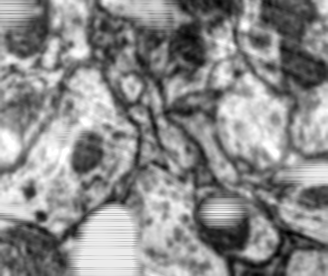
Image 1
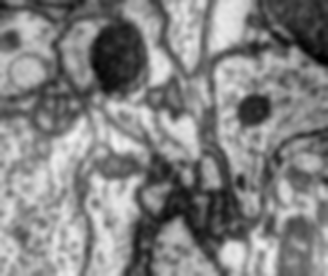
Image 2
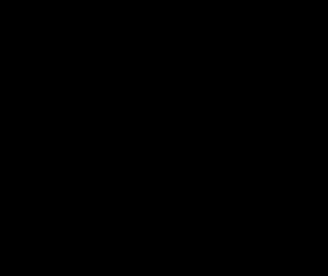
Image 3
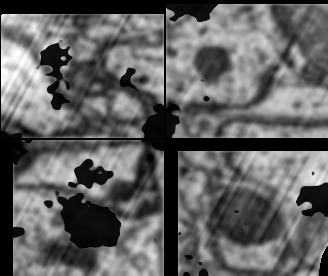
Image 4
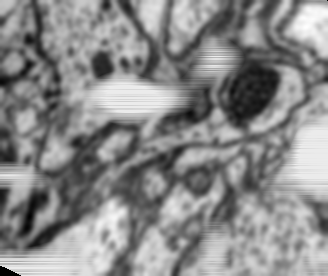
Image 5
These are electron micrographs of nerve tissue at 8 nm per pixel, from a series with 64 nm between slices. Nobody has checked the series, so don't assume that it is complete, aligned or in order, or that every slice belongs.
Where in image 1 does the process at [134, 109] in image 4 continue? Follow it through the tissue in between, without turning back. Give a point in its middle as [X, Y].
[130, 85]

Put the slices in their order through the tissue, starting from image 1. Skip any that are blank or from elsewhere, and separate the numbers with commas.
1, 4, 2, 5

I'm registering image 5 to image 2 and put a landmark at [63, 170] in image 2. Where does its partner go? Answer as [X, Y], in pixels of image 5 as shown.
[240, 204]

